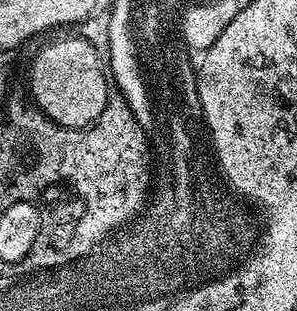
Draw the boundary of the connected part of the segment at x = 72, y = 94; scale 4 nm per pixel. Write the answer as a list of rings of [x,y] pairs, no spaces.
[[[79,36],[62,38],[42,47],[28,73],[28,92],[35,106],[66,128],[85,129],[94,124],[107,104],[109,89],[101,51]]]

